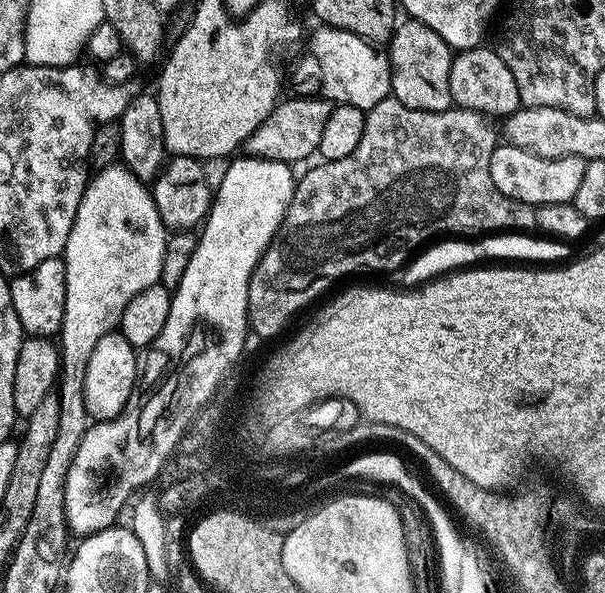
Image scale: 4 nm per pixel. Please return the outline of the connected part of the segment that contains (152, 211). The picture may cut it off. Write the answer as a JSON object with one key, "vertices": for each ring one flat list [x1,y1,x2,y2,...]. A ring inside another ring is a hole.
{"vertices":[[105,166,89,179,87,188,82,193,80,208,76,212,76,220,72,224,72,232,68,236,68,244,64,251,66,303,60,331,60,377,56,383,56,397,60,404,59,428,56,440,52,440,52,452,48,452,44,473,40,475,34,518,23,532,21,544,32,544,37,547,41,543,42,534,47,534,50,538,62,538,68,534,64,508,66,477,68,468,76,456,76,448,80,448,80,440,84,440,92,422,90,415,86,413,84,402,84,372,88,368,88,356,92,356,92,348,96,348,100,336,113,334,118,330,118,322,124,316,124,308,128,308,128,300,132,300,136,292,144,292,144,288,161,279,167,237,168,228,158,214,151,191,125,166]]}

